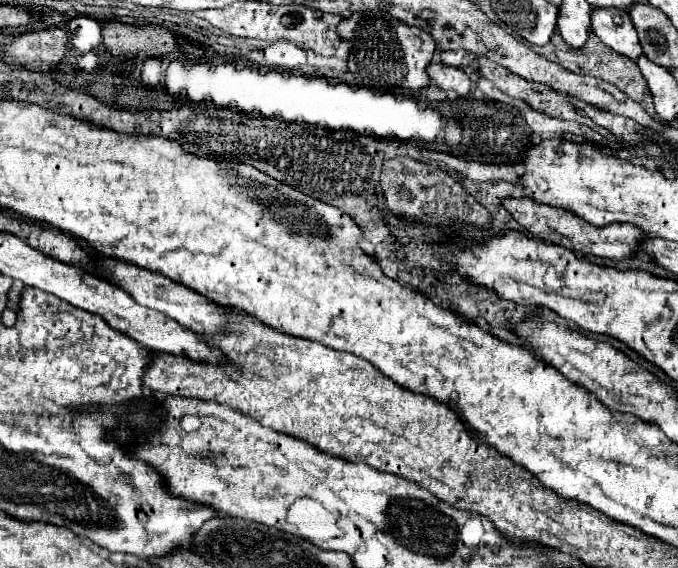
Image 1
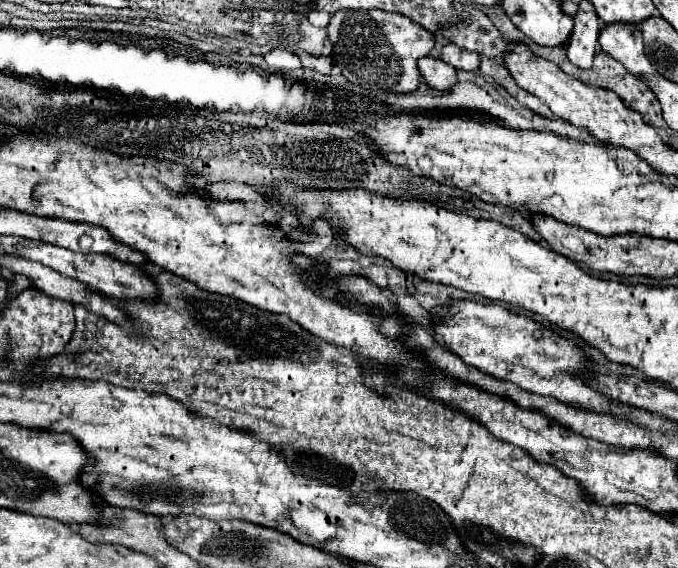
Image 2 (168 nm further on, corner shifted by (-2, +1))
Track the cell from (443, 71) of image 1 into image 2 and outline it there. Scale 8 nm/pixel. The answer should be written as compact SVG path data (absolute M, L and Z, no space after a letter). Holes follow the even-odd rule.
M432 55L418 59L418 71L428 83L428 87L436 91L448 91L456 83L456 69Z

